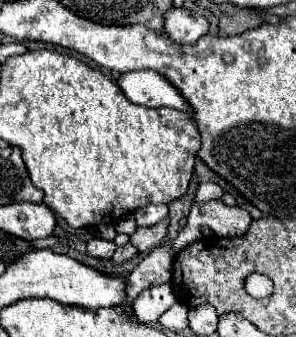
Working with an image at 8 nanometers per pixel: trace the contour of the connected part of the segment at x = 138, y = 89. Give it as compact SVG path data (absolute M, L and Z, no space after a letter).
M131 71L131 73L123 73L117 79L117 83L121 81L121 89L125 97L135 105L171 107L185 111L191 117L193 107L185 101L185 97L181 97L179 89L173 83L169 83L165 77L153 79L153 75L157 75L157 71Z

